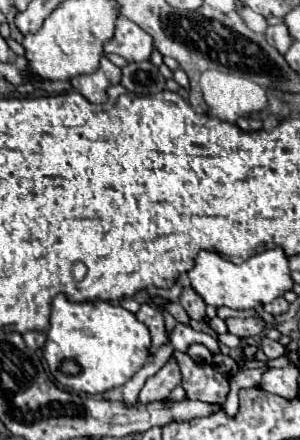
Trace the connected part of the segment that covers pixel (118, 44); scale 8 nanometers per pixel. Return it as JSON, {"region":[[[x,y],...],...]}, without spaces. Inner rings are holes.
{"region":[[[118,16],[116,20],[116,32],[110,42],[104,44],[104,52],[120,54],[128,62],[142,62],[148,60],[154,50],[152,36],[144,32],[138,24],[128,20],[126,16]]]}

